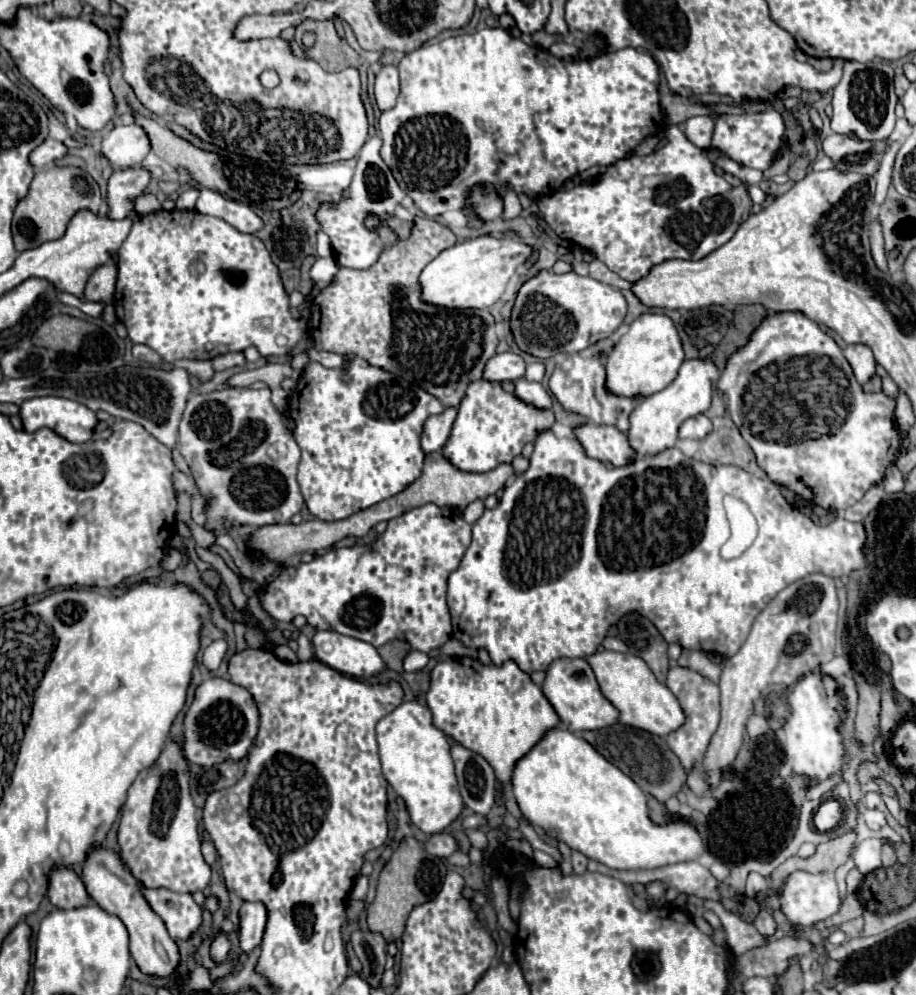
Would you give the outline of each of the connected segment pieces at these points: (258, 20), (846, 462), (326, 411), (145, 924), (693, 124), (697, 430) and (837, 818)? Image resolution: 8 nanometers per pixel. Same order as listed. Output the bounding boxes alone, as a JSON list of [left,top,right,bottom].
[[234,14,296,40],[716,312,900,510],[290,354,442,522],[82,848,180,978],[684,116,714,148],[678,414,712,438],[814,798,842,832]]

